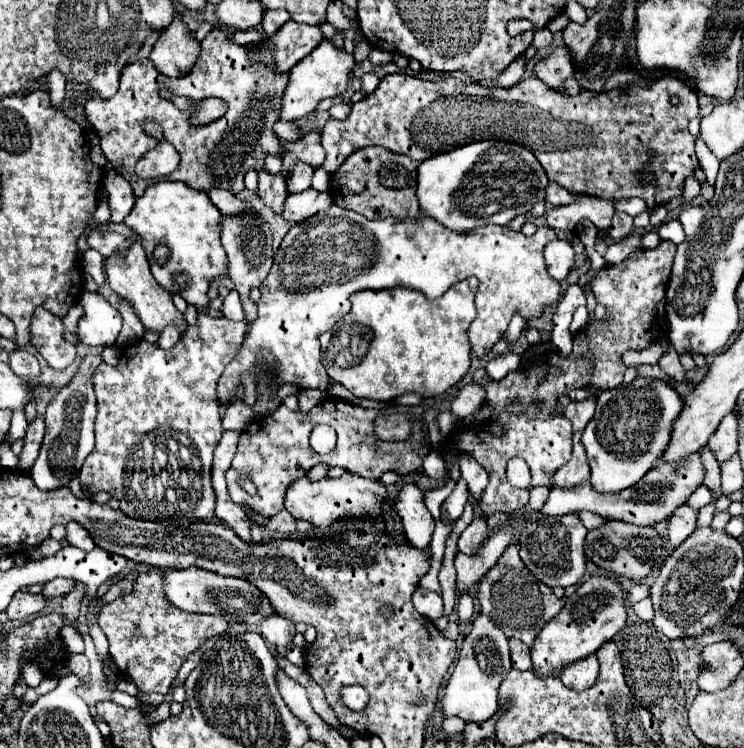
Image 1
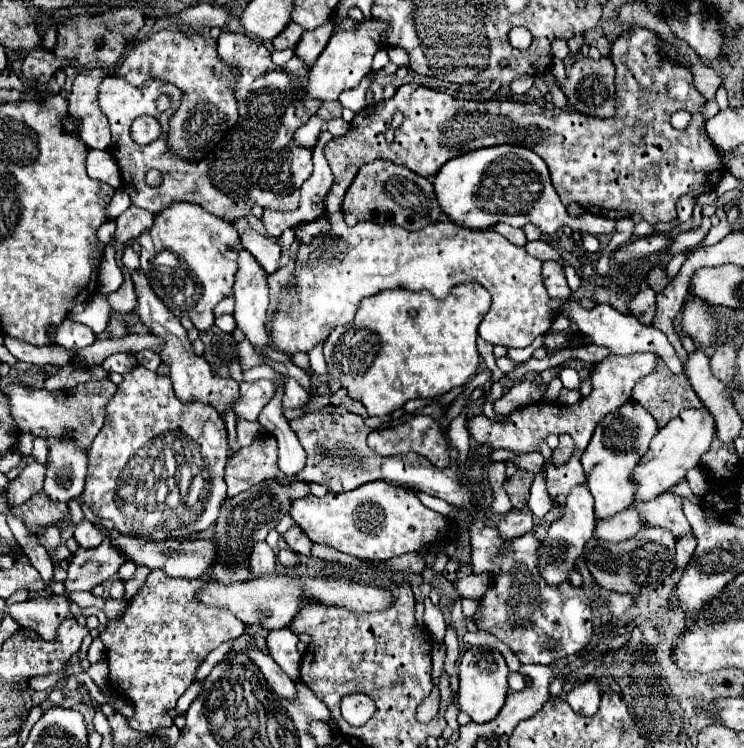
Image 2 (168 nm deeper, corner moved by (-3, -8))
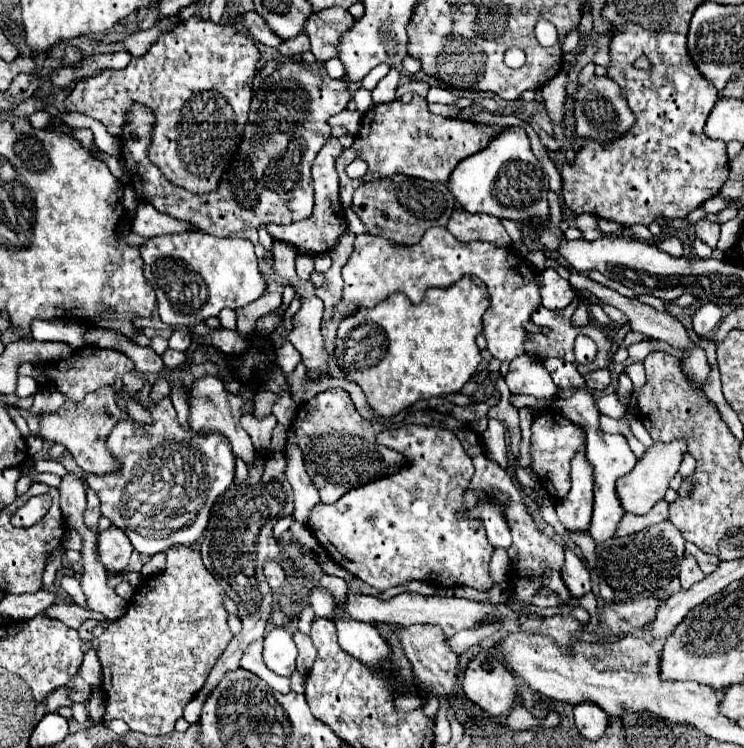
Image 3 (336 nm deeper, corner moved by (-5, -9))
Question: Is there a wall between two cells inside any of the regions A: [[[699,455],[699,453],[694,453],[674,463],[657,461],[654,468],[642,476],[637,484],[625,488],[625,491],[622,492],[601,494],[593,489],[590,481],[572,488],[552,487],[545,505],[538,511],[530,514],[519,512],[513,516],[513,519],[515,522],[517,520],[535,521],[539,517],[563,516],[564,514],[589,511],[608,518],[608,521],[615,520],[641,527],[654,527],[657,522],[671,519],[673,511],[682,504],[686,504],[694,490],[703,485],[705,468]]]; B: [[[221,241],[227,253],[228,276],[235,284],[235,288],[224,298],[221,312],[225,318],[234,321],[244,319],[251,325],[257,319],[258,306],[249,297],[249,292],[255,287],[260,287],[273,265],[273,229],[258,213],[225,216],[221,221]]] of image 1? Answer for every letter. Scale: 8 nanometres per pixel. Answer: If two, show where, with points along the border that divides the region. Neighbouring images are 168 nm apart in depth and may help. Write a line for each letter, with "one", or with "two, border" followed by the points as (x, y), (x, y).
A: one
B: two, border (234, 289), (238, 294), (244, 318)

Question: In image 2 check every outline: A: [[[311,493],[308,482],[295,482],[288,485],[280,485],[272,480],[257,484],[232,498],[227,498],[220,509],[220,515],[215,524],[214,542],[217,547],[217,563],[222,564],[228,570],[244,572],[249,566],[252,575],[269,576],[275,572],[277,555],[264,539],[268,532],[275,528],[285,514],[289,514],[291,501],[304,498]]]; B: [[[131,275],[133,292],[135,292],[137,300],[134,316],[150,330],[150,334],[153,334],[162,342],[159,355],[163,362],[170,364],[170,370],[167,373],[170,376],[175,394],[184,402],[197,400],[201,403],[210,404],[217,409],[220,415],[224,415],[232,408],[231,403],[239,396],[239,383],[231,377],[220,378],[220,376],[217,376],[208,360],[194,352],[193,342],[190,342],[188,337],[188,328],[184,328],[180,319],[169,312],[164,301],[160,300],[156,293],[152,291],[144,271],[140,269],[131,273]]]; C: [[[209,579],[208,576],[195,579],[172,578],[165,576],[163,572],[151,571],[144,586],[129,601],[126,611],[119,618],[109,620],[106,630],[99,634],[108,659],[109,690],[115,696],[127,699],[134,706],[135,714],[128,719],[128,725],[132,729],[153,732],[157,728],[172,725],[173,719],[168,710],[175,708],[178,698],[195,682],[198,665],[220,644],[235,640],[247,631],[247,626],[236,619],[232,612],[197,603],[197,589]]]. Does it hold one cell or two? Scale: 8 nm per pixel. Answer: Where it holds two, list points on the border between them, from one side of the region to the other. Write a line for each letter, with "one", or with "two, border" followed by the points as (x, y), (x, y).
A: two, border (263, 541), (258, 540), (249, 549), (247, 564)
B: one
C: one

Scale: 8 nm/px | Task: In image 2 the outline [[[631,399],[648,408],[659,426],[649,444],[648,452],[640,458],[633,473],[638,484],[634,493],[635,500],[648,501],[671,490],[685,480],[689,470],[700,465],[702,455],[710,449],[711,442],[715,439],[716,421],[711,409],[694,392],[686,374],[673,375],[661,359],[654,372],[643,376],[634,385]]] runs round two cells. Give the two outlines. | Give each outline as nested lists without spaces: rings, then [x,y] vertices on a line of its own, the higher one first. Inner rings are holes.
[[[661,359],[654,372],[643,376],[634,385],[631,399],[648,408],[659,427],[664,427],[686,408],[704,406],[686,374],[673,375]]]
[[[707,405],[701,408],[686,408],[680,411],[678,416],[670,419],[664,427],[659,427],[656,435],[652,437],[648,452],[640,458],[640,463],[633,473],[638,484],[634,493],[635,500],[648,501],[656,498],[685,480],[687,472],[697,468],[702,455],[710,449],[716,430],[715,416]]]

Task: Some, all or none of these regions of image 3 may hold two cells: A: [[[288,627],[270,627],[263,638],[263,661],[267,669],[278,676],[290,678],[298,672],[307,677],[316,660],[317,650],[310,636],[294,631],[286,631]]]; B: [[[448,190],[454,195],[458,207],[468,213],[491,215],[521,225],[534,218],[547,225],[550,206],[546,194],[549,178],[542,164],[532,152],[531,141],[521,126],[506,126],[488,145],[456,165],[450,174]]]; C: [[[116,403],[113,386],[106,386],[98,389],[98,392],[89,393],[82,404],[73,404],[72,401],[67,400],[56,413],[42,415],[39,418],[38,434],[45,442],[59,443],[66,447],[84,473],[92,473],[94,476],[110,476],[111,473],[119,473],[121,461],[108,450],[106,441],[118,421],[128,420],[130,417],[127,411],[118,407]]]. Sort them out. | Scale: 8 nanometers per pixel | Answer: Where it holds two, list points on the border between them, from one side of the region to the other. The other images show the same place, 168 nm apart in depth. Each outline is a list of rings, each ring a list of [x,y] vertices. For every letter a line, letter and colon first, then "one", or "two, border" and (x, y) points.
A: two, border (292, 631), (291, 639), (297, 651), (295, 671)
B: one
C: one

